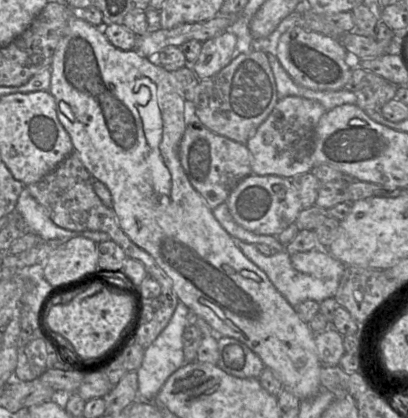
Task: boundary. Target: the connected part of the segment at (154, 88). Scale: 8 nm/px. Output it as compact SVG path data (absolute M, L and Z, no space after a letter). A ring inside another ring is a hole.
M72 17L65 29L65 34L60 39L53 54L51 69L51 81L49 92L54 96L57 107L58 119L67 133L70 135L74 152L89 173L98 181L104 183L112 195L113 210L121 229L138 247L148 252L156 264L171 278L173 290L179 299L192 313L204 319L219 335L235 338L247 345L257 354L266 368L271 369L280 379L285 390L289 391L300 400L312 398L317 395L322 387L320 372L322 363L319 359L315 344L315 334L309 323L304 322L283 295L276 289L266 273L249 260L237 246L232 237L215 218L212 210L205 203L202 196L192 186L179 158L179 145L187 128L185 118L185 98L183 97L180 85L173 74L155 60L139 55L135 50L124 51L113 46L105 37L104 33L97 27L86 22L81 17ZM66 102L74 115L74 121L61 112L58 103Z

